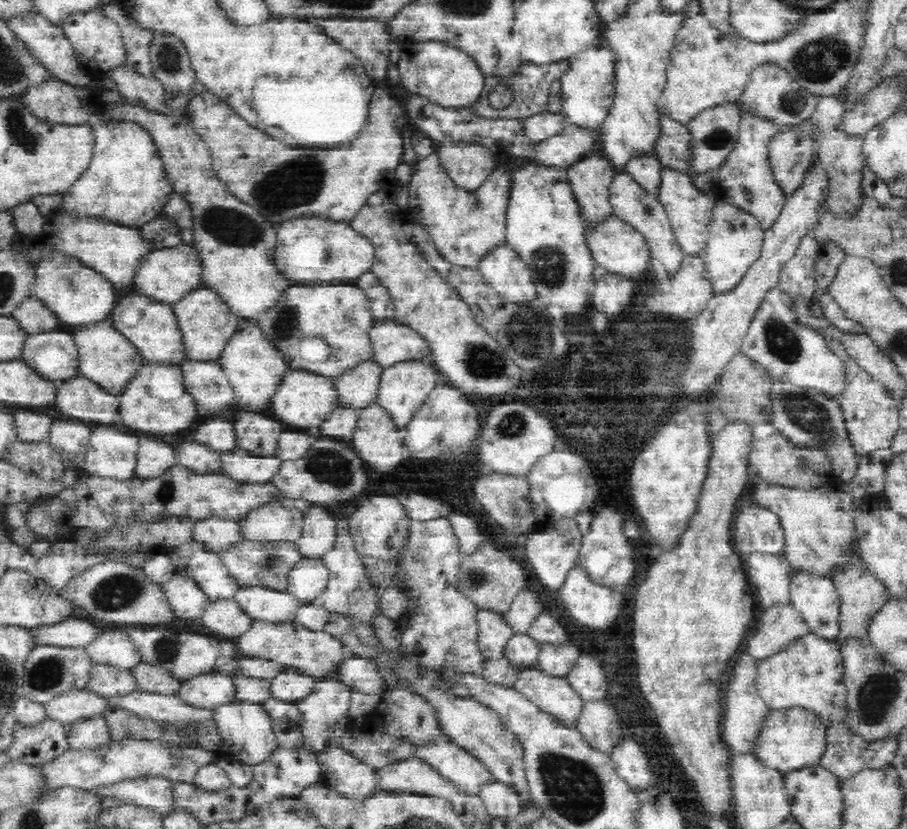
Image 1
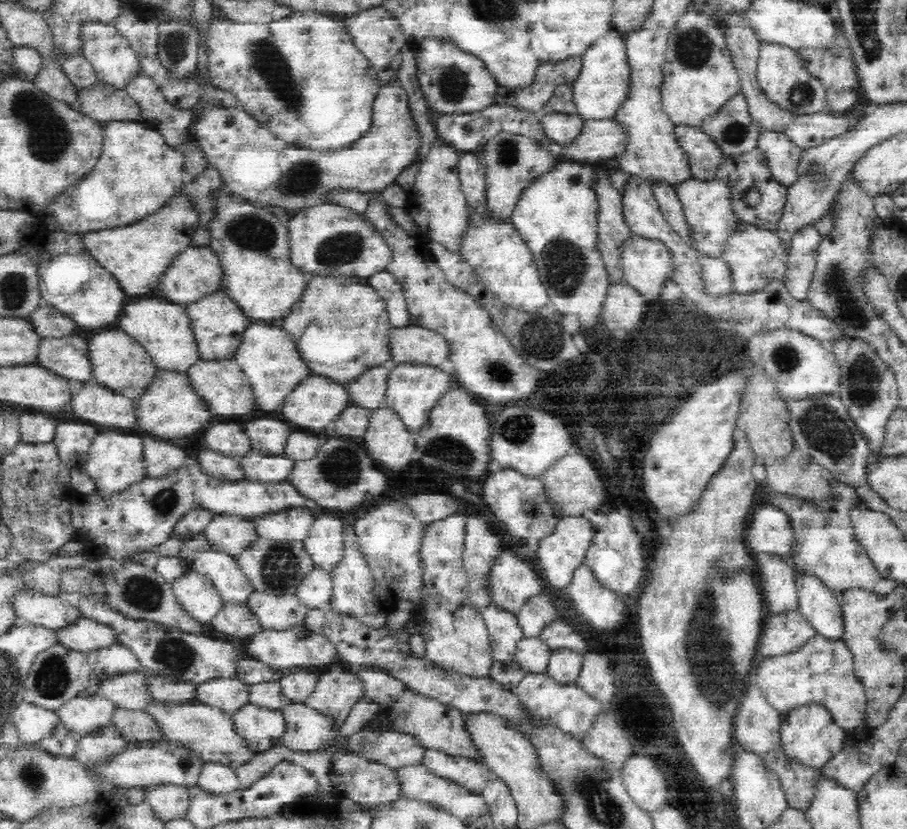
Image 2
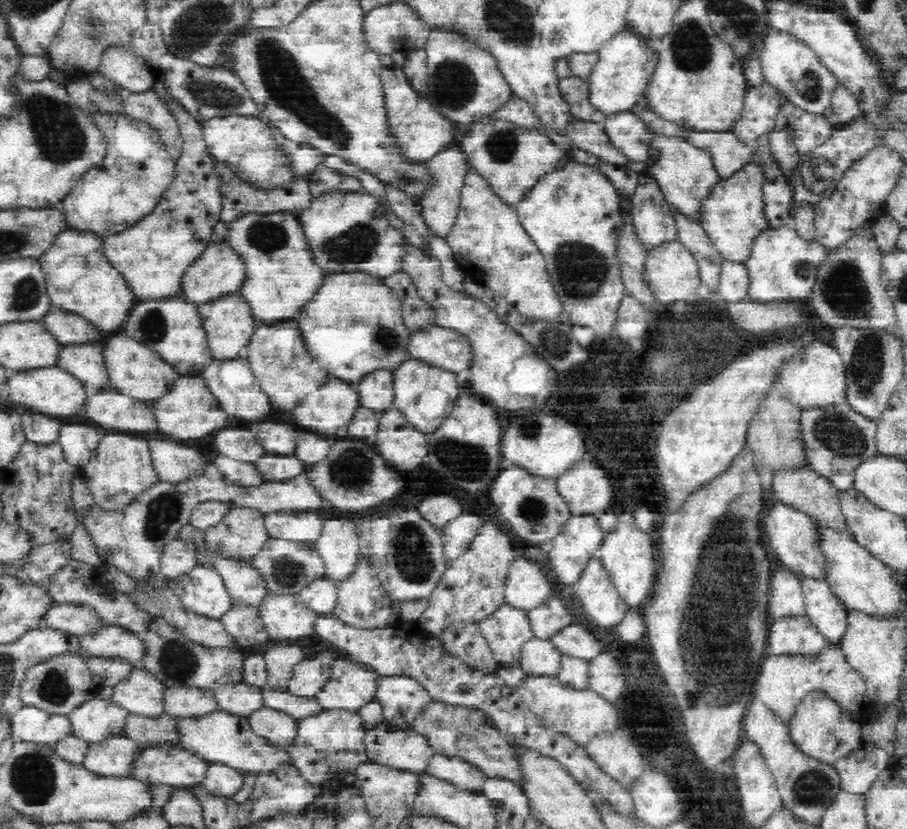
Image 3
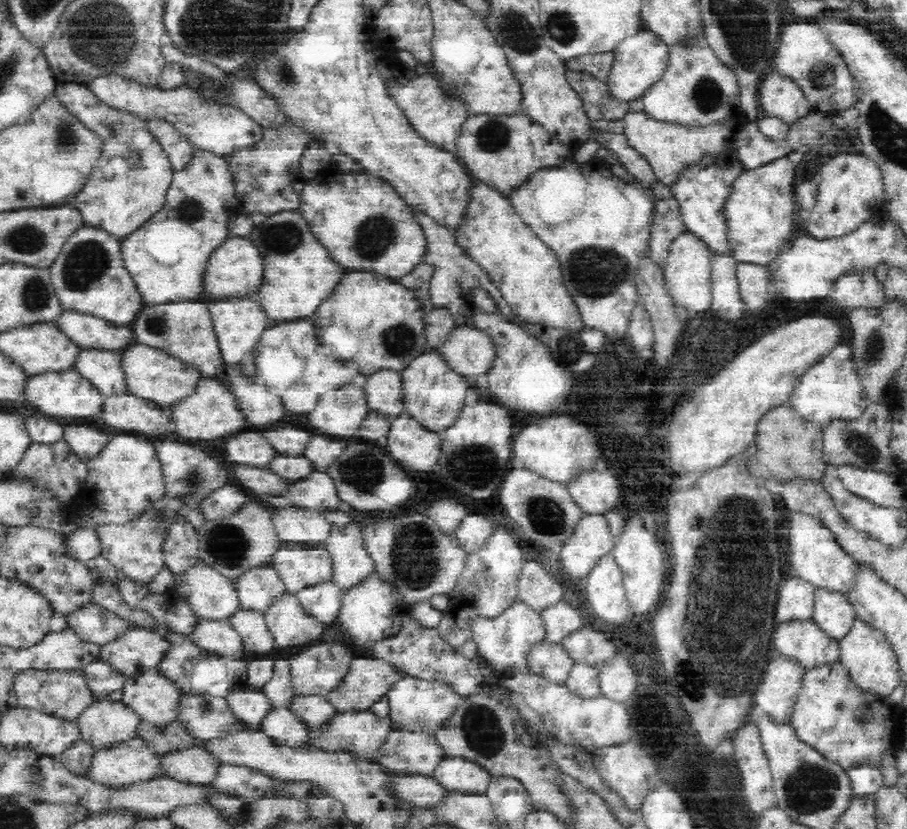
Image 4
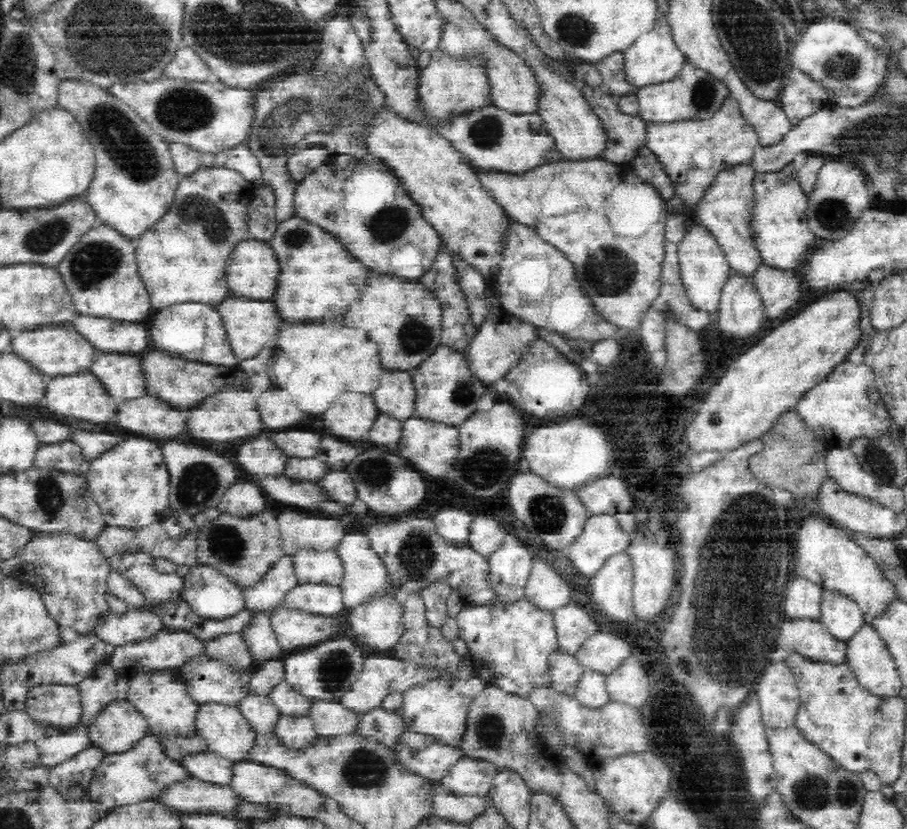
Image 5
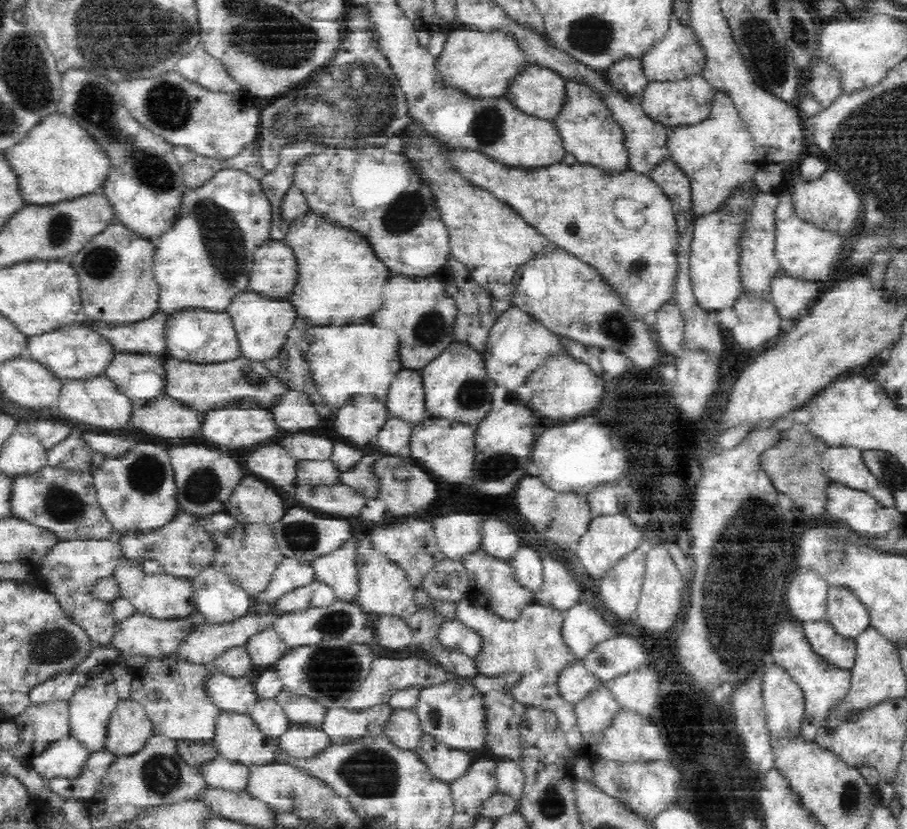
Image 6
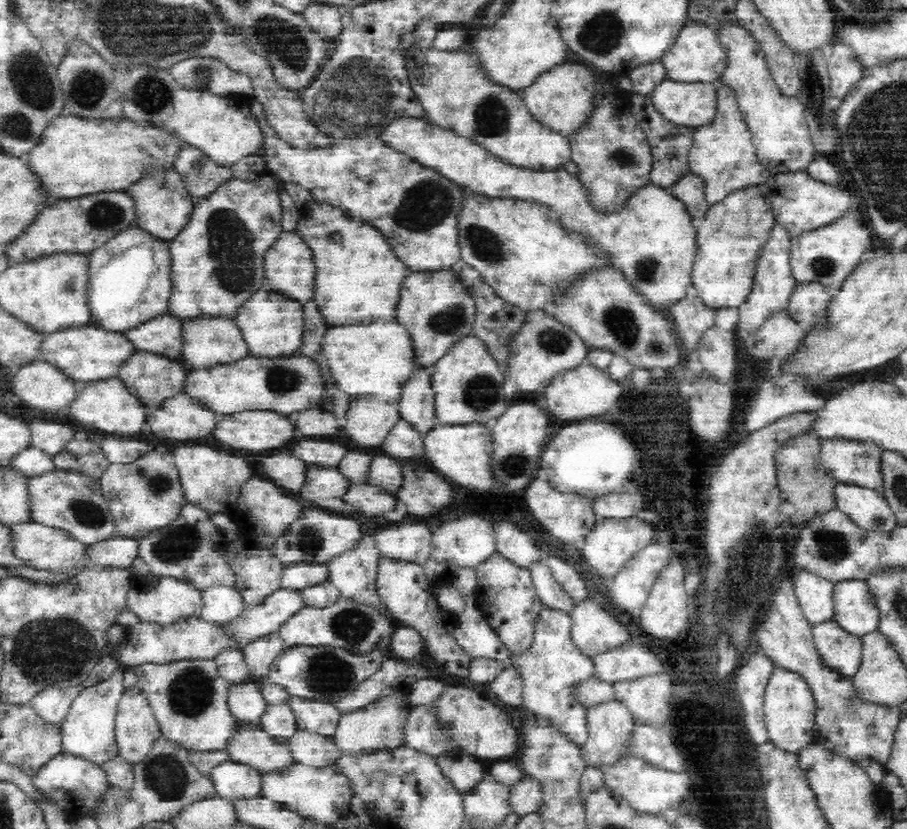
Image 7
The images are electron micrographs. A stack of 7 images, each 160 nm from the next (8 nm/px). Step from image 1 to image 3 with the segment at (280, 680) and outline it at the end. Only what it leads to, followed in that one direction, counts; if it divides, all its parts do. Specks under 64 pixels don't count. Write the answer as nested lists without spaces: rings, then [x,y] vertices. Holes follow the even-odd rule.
[[[324,651],[306,661],[298,662],[286,683],[287,691],[294,696],[313,697],[330,678],[329,666],[334,658],[335,653]]]

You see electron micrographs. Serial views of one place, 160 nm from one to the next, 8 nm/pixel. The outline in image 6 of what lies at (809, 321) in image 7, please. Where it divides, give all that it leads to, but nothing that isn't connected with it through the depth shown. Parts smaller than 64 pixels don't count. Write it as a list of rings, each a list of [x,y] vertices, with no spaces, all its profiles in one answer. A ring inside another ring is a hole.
[[[776,271],[769,278],[767,292],[779,318],[794,319],[806,314],[806,310],[818,298],[820,290],[816,288],[816,281],[794,278]]]

